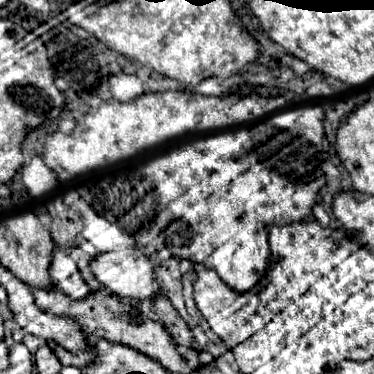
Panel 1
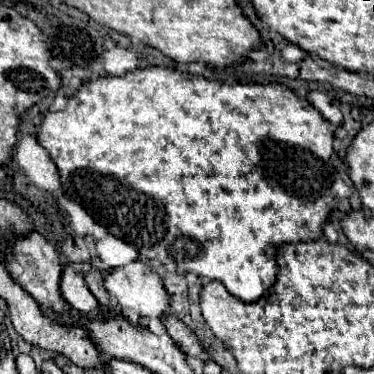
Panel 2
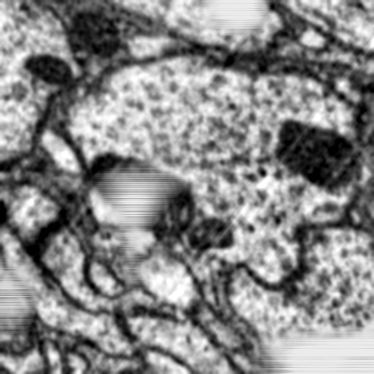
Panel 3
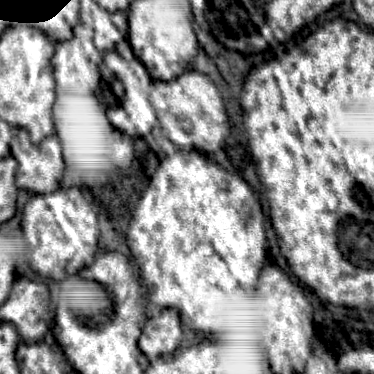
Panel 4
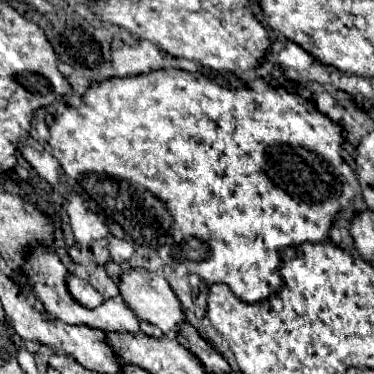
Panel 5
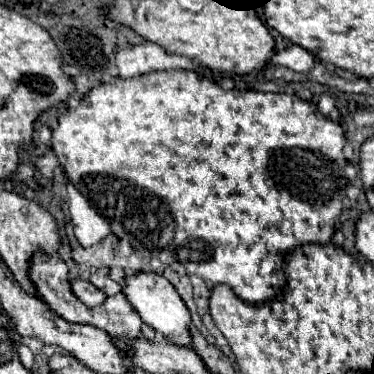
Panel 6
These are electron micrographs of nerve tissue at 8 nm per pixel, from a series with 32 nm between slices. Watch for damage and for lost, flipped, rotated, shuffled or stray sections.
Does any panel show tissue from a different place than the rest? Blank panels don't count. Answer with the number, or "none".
4

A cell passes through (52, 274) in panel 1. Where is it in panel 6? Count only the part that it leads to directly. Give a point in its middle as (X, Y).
(90, 296)

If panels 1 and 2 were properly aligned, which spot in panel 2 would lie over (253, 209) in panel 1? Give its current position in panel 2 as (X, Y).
(260, 227)

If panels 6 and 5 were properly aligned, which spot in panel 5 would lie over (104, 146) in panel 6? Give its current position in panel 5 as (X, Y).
(104, 146)

